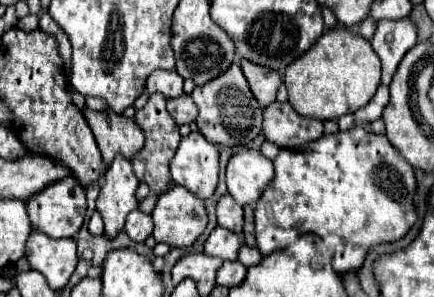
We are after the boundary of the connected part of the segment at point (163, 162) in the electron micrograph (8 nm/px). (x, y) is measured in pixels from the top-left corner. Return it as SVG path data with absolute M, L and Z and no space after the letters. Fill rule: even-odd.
M149 95L147 103L137 109L135 113L135 123L143 129L145 133L145 147L133 157L133 171L141 183L147 183L151 193L163 195L171 187L171 177L169 177L169 161L173 159L181 135L179 135L179 125L171 119L171 115L165 109L165 97L163 95Z

